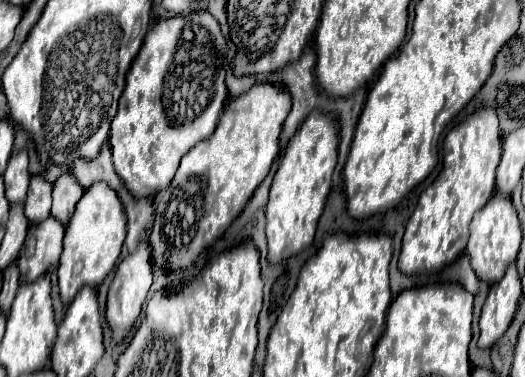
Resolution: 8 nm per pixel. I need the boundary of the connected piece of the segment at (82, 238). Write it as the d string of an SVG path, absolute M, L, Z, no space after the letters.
M104 182L92 184L84 196L80 198L74 216L66 226L64 236L64 252L58 266L58 286L60 286L60 300L68 306L78 290L86 284L98 288L108 272L114 268L122 244L126 238L126 216L122 212L122 204L112 188Z

